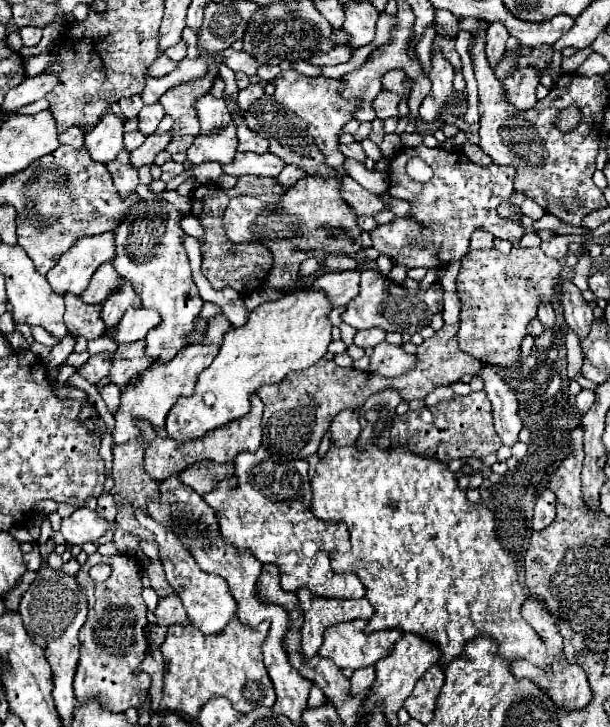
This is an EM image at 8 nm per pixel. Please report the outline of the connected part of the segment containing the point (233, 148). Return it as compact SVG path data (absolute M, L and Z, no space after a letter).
M229 123L229 127L217 135L195 137L193 145L187 149L187 161L193 167L207 161L227 165L233 161L235 153L237 153L237 133L235 133L235 125Z

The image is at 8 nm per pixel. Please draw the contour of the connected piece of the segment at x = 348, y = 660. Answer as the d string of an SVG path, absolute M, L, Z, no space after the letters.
M357 619L357 621L347 621L347 623L337 623L333 627L329 627L325 631L325 639L323 645L319 649L319 657L327 657L331 659L339 669L349 667L349 669L361 669L361 667L369 667L373 663L377 663L379 659L387 657L395 643L401 639L401 631L375 631L375 633L365 633L365 621Z

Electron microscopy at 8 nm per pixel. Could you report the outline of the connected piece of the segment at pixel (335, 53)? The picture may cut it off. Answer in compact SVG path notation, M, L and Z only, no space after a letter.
M335 47L329 53L317 53L309 59L311 65L339 65L353 57L353 47Z

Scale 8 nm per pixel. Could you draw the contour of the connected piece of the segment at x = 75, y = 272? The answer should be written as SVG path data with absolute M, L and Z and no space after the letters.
M101 233L89 239L79 239L47 273L47 281L57 295L81 295L87 289L91 275L115 255L113 233Z

